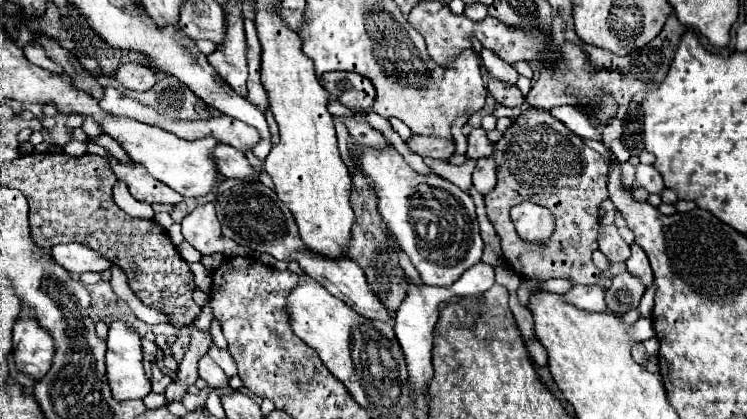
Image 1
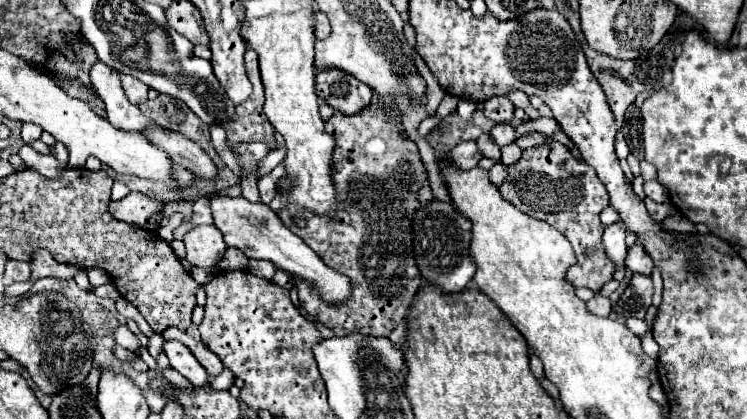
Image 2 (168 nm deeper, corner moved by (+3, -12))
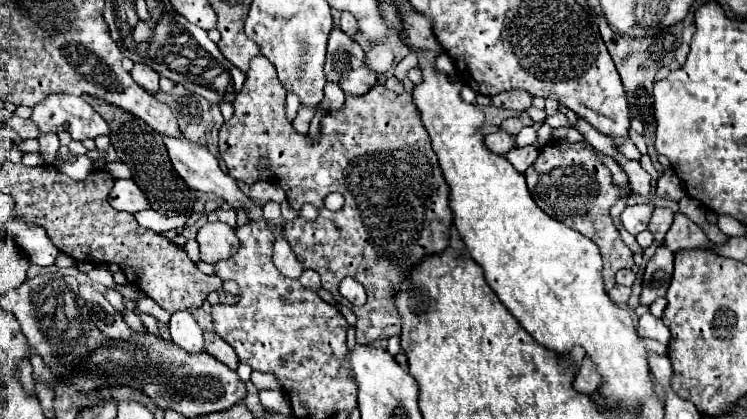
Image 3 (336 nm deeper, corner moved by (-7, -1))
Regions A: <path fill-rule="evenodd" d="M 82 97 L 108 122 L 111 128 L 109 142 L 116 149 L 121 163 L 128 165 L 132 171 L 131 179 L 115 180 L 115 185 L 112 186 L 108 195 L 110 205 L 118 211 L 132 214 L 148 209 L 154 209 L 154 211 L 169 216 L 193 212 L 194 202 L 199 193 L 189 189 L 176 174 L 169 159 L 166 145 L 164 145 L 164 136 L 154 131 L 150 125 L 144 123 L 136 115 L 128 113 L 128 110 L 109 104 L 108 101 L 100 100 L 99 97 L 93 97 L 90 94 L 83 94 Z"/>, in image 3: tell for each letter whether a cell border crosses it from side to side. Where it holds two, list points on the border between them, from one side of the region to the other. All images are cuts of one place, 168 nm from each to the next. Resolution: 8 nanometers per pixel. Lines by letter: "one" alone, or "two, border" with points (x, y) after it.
A: two, border (131, 179), (147, 197), (151, 208)

